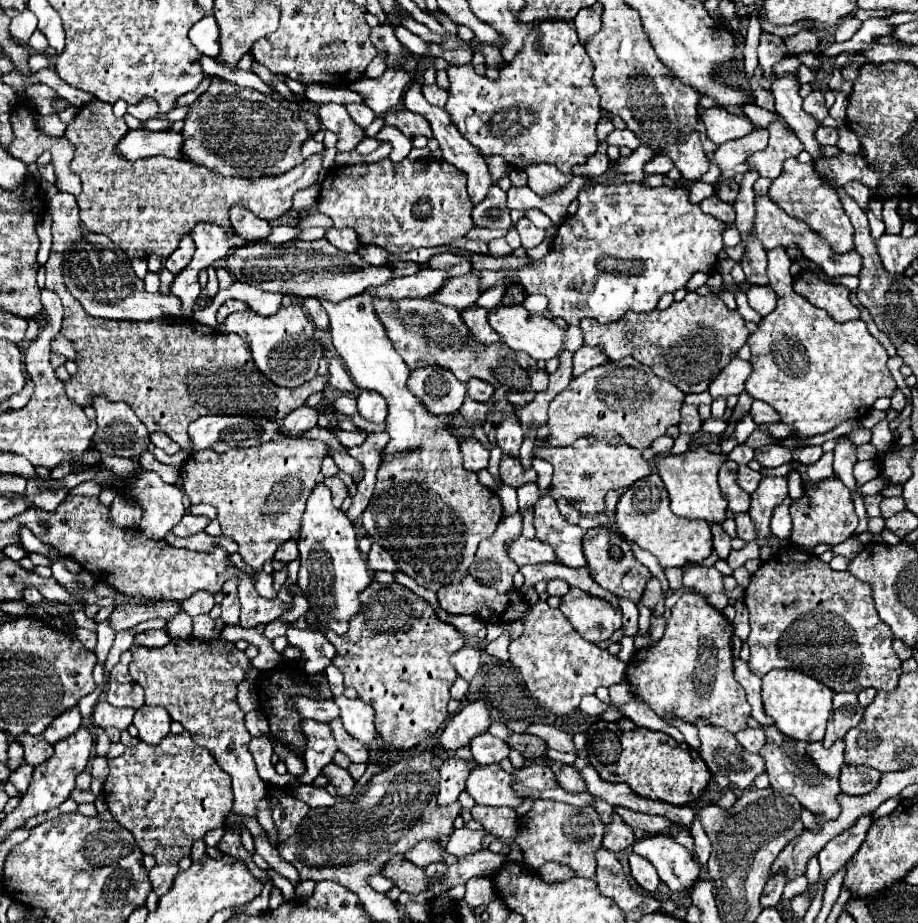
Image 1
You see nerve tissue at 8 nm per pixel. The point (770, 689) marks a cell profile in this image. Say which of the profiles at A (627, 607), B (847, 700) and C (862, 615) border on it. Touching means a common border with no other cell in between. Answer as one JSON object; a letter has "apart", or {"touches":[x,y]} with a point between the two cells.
{"A":"apart","B":{"touches":[828,716]},"C":{"touches":[802,673]}}

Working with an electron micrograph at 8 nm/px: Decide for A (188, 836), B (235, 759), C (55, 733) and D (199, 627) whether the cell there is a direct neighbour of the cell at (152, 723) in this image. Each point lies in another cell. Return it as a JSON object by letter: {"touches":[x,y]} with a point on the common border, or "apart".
{"A":{"touches":[157,743]},"B":{"touches":[162,707]},"C":"apart","D":"apart"}

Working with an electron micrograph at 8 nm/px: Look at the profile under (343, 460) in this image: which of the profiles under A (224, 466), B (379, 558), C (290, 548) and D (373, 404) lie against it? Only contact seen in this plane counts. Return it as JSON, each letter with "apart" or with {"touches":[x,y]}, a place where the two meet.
{"A":{"touches":[318,439]},"B":"apart","C":"apart","D":"apart"}

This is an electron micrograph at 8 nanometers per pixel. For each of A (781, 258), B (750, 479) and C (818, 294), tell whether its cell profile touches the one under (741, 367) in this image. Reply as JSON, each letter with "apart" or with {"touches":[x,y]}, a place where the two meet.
{"A":{"touches":[748,375]},"B":"apart","C":"apart"}

